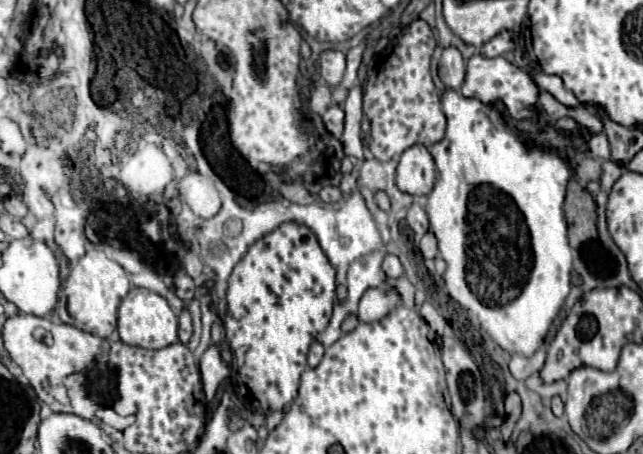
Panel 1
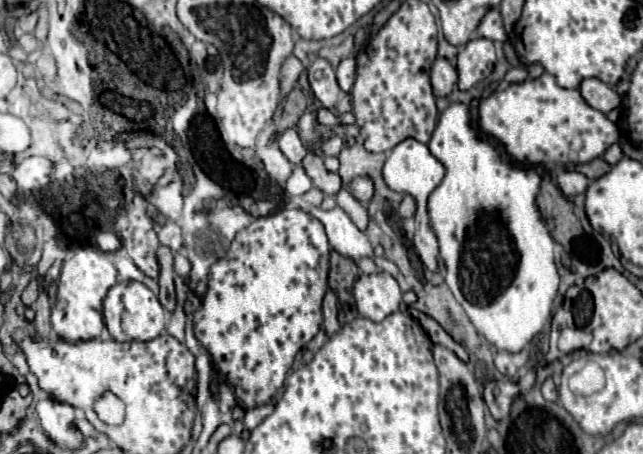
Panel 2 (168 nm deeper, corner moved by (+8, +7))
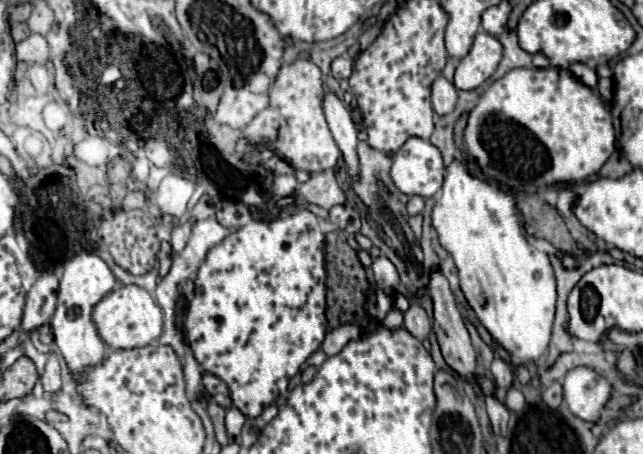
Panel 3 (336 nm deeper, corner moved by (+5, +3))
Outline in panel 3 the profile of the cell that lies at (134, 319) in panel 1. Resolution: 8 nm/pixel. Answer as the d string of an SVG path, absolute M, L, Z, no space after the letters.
M119 286L115 288L97 308L93 310L93 322L97 324L99 336L105 344L115 350L141 348L157 340L163 332L163 312L155 304L154 297L139 286Z

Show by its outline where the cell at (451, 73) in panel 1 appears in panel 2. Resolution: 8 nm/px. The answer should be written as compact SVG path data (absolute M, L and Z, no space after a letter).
M436 58L434 66L432 66L432 72L430 72L430 80L432 80L432 90L434 90L434 96L436 98L442 98L442 96L448 96L458 80L458 72L456 68L446 60L446 58Z

